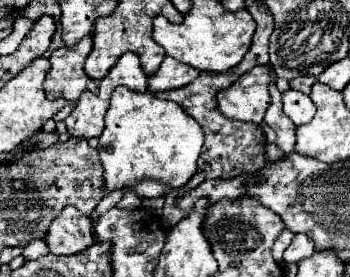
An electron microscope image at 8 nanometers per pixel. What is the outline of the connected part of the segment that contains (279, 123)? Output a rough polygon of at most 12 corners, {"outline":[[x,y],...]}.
{"outline":[[272,74],[272,104],[264,122],[276,132],[284,152],[294,150],[294,122],[282,112],[280,90]]}

